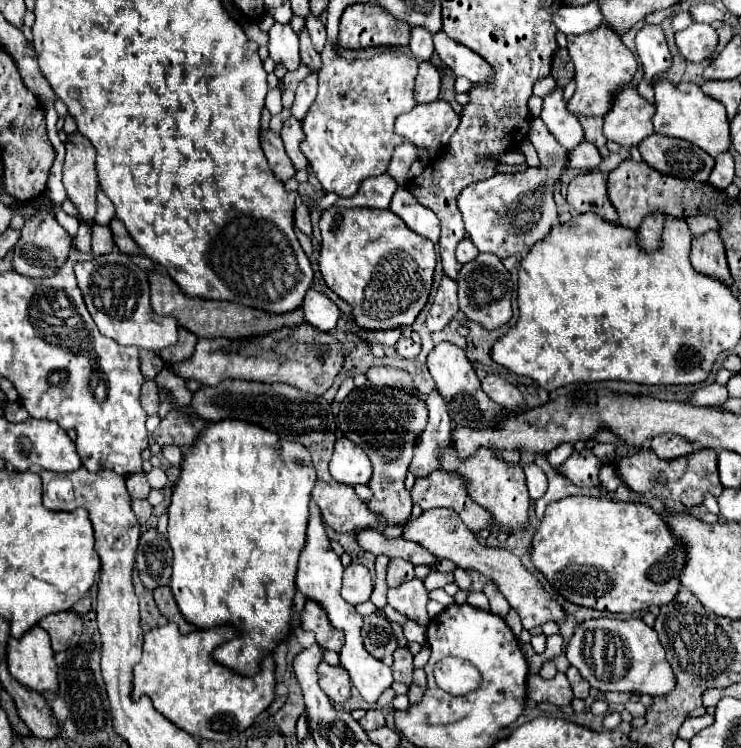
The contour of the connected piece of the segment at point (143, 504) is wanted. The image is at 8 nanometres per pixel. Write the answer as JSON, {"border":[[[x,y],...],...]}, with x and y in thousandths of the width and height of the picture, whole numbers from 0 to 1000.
{"border":[[[179,668],[179,671],[177,671],[177,679],[179,679],[179,687],[185,690],[185,695],[188,695],[190,701],[198,698],[198,693],[204,690],[204,682],[206,682],[198,668]]]}

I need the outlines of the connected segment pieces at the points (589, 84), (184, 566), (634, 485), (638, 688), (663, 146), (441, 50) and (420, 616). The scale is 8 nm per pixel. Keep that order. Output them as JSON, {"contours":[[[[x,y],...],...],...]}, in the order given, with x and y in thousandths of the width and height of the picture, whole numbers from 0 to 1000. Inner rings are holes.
{"contours":[[[[819,35],[798,40],[781,48],[765,48],[765,67],[776,86],[776,110],[779,120],[765,136],[765,147],[773,155],[816,155],[825,142],[825,128],[833,118],[841,118],[852,110],[860,83],[852,67],[846,67],[833,45],[825,45]]],[[[304,559],[296,564],[282,564],[277,570],[277,575],[266,583],[266,588],[258,594],[258,599],[247,607],[244,615],[244,631],[242,639],[233,650],[231,658],[231,671],[225,679],[228,687],[228,727],[233,737],[232,770],[229,786],[236,794],[236,802],[242,807],[242,816],[247,818],[247,824],[269,837],[269,840],[287,840],[293,834],[304,834],[312,832],[317,837],[325,840],[323,853],[314,853],[312,858],[306,858],[306,864],[296,864],[287,872],[287,880],[296,882],[296,888],[309,890],[312,896],[323,898],[323,901],[344,901],[350,896],[350,882],[358,874],[366,874],[366,869],[374,864],[374,858],[390,848],[393,842],[393,810],[395,810],[395,794],[398,794],[398,765],[401,765],[401,749],[404,749],[404,738],[412,727],[412,709],[414,709],[414,693],[417,693],[417,660],[425,650],[425,626],[420,623],[420,607],[414,604],[412,596],[406,596],[404,591],[387,591],[379,583],[339,570],[336,564],[317,564],[314,559]]],[[[868,599],[846,610],[838,610],[835,618],[830,620],[830,631],[841,642],[841,647],[854,658],[860,660],[879,658],[887,666],[906,666],[908,671],[919,671],[922,676],[946,674],[951,658],[970,663],[976,655],[976,647],[968,634],[968,607],[962,602],[938,602],[922,612],[895,618],[881,602]]],[[[865,826],[789,829],[765,861],[765,882],[784,898],[798,920],[811,925],[865,925],[892,930],[911,920],[911,904],[897,882],[897,869],[887,856],[887,845]],[[830,853],[846,853],[846,872],[835,866],[838,861]]],[[[879,179],[860,198],[879,225],[911,238],[951,243],[965,222],[965,214],[943,195],[895,179]]],[[[590,43],[584,48],[584,56],[587,56],[587,70],[592,72],[592,78],[617,102],[625,102],[625,104],[636,107],[638,112],[663,110],[663,86],[655,78],[649,78],[630,61],[609,53],[601,43]]],[[[557,773],[547,781],[541,781],[538,786],[528,786],[522,791],[522,805],[544,824],[549,824],[552,829],[557,829],[565,837],[576,837],[582,829],[576,824],[576,789],[571,783],[568,775]]]]}

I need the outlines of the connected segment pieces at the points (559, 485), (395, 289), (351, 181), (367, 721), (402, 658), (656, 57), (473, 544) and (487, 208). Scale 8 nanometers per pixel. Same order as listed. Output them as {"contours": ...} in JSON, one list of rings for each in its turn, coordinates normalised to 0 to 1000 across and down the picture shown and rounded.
{"contours":[[[[749,628],[738,631],[738,639],[741,639],[741,652],[738,658],[722,671],[722,687],[725,693],[730,695],[733,687],[735,687],[735,679],[738,674],[744,671],[752,671],[757,666],[765,666],[765,663],[776,663],[776,660],[792,660],[792,663],[811,663],[811,658],[803,652],[803,655],[787,655],[776,647],[771,647],[765,639],[760,639],[757,634],[752,634]]],[[[447,275],[436,281],[430,307],[430,364],[439,380],[474,406],[479,430],[493,441],[557,433],[574,409],[584,380],[584,324],[549,305],[528,281],[506,278]]],[[[444,56],[433,70],[433,80],[430,123],[409,160],[412,187],[406,190],[406,203],[439,257],[476,262],[490,238],[522,230],[530,198],[544,190],[530,176],[530,163],[563,139],[557,131],[563,80],[547,72],[517,70],[501,80],[468,83],[455,75]]],[[[501,947],[501,949],[495,949],[495,955],[484,963],[484,968],[487,968],[487,973],[490,973],[493,979],[498,979],[498,976],[517,973],[517,971],[520,971],[520,960],[517,960],[517,955],[514,955],[511,949]]],[[[544,866],[544,869],[533,869],[533,874],[530,874],[530,890],[528,890],[528,896],[530,896],[530,909],[533,912],[544,912],[544,914],[555,914],[555,898],[557,898],[557,877],[555,877],[555,872],[549,869],[549,866]]],[[[870,29],[857,48],[857,61],[860,61],[860,75],[865,78],[870,94],[870,104],[860,115],[860,120],[865,128],[881,136],[881,118],[879,118],[881,107],[887,107],[889,96],[906,88],[906,70],[900,64],[895,37],[889,32]]],[[[587,679],[587,682],[571,684],[563,695],[555,695],[555,701],[544,711],[544,719],[568,727],[587,743],[611,749],[617,757],[622,757],[628,762],[644,762],[644,765],[660,770],[671,781],[676,794],[684,799],[687,810],[698,816],[709,842],[733,837],[735,832],[752,832],[752,834],[762,832],[765,821],[762,821],[760,810],[735,791],[730,778],[703,754],[703,749],[698,743],[692,743],[687,735],[649,730],[644,725],[644,719],[636,714],[636,709],[625,701],[625,695],[611,682]]],[[[722,158],[717,160],[711,184],[722,193],[730,214],[727,225],[711,225],[698,233],[668,233],[652,243],[633,246],[619,259],[619,281],[636,324],[646,337],[663,337],[676,348],[717,334],[722,324],[730,324],[741,313],[746,297],[752,294],[749,243],[765,225],[768,203],[760,201],[744,176],[735,174],[733,163],[722,163]]]]}

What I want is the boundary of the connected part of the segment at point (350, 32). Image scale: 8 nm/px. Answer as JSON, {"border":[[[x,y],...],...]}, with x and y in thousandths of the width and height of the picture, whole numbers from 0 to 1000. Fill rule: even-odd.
{"border":[[[479,5],[460,21],[457,61],[466,67],[549,61],[552,40],[549,29],[538,29],[511,5]]]}

